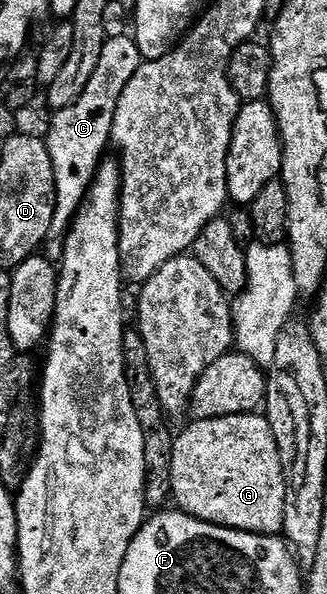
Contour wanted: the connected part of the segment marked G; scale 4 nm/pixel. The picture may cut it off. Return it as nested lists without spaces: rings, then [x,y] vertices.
[[[263,413],[235,414],[221,418],[192,420],[184,431],[175,435],[171,501],[179,509],[203,522],[229,526],[248,534],[276,536],[284,529],[284,513],[288,499],[288,480],[280,459],[280,449],[267,417]]]

